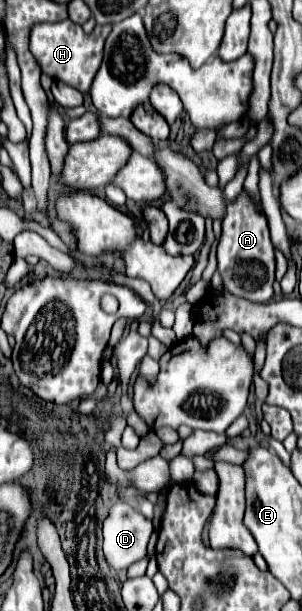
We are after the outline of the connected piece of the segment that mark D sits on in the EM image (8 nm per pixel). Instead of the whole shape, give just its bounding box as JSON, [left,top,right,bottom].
[103,501,153,571]

